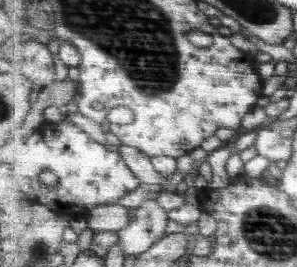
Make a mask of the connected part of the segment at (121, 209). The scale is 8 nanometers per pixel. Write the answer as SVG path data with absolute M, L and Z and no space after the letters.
M119 203L100 205L87 215L89 227L94 232L118 233L130 227L130 208Z

